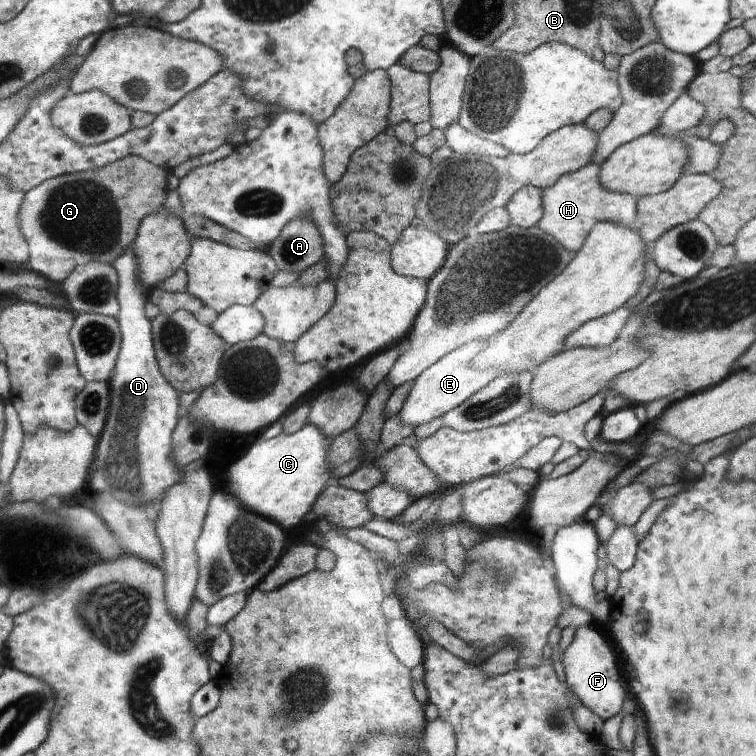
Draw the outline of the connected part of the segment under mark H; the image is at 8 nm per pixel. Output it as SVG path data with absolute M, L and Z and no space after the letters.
M588 163L576 172L563 175L554 186L543 189L543 218L537 224L544 232L551 234L564 248L576 252L584 244L584 236L594 228L594 222L620 223L634 229L636 197L630 193L608 190L599 180L602 170L598 163Z

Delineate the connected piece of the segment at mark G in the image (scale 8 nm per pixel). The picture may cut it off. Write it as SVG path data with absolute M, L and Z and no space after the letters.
M132 155L103 169L70 173L34 187L27 194L26 204L21 212L23 231L31 244L28 265L56 285L61 285L79 266L86 263L104 261L115 264L115 260L124 251L134 248L142 220L153 212L162 210L168 193L168 174L165 168Z

